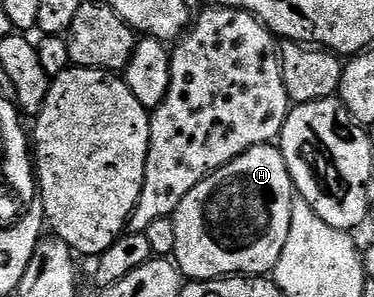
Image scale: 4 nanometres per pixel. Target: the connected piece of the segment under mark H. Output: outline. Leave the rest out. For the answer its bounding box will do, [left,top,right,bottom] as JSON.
[172,144,295,281]

